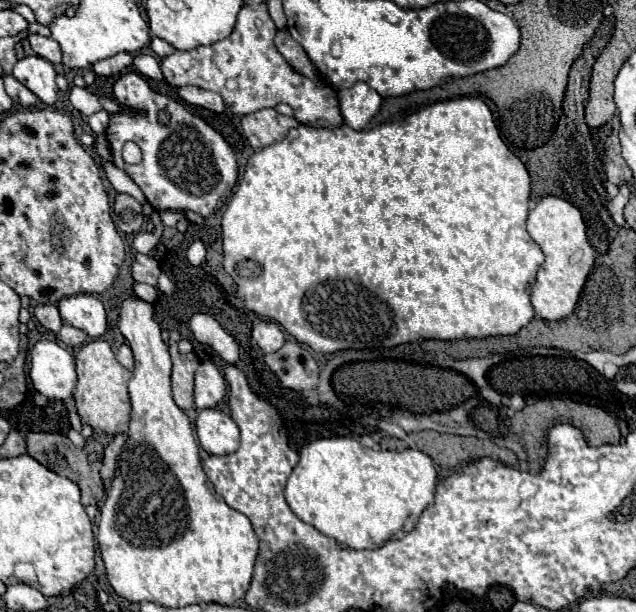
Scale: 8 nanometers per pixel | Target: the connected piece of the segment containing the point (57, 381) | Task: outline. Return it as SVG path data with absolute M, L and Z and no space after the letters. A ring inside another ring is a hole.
M38 340L30 350L30 378L34 388L52 400L66 400L76 386L72 356L54 340Z

